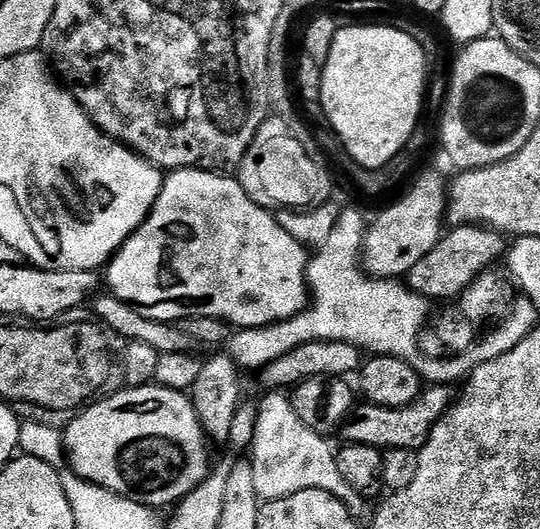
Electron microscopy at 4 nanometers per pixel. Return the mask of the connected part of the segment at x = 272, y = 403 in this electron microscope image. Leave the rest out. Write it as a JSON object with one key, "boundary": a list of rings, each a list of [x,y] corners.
{"boundary":[[[269,390],[256,409],[257,421],[254,424],[254,438],[251,447],[253,465],[254,495],[258,501],[282,500],[299,490],[318,488],[346,502],[354,499],[354,492],[347,482],[339,478],[336,455],[329,453],[329,444],[320,432],[312,432],[297,414],[292,401],[281,390]]]}

